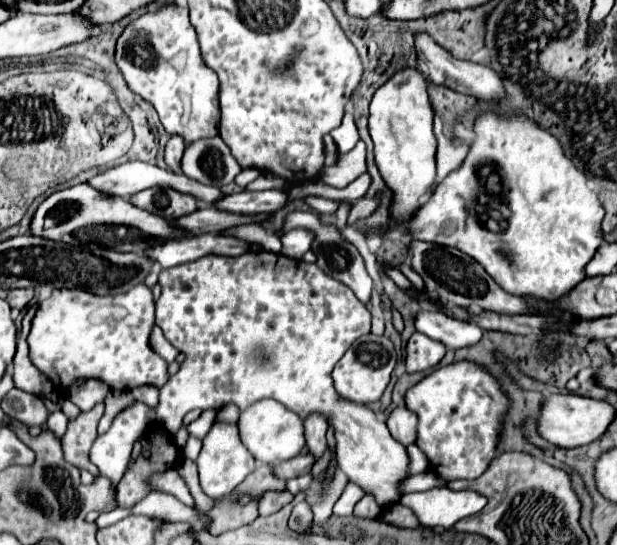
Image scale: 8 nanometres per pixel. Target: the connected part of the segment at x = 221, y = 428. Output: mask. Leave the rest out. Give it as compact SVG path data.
M216 421L208 431L208 435L204 437L204 447L196 459L196 465L200 473L200 487L204 489L204 493L212 499L220 499L222 495L234 491L236 485L240 485L246 479L246 475L254 471L256 461L250 455L250 451L246 451L244 443L240 443L238 423Z

